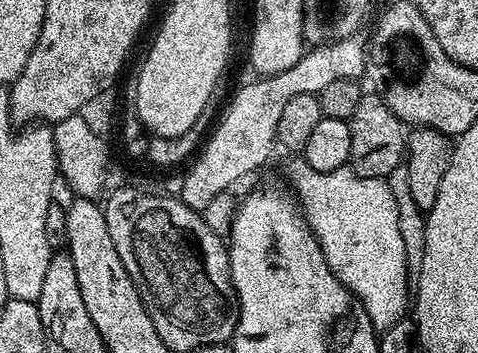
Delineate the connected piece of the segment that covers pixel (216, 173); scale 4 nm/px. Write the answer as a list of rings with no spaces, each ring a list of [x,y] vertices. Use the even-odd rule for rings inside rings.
[[[350,36],[328,46],[314,46],[301,57],[299,64],[287,68],[287,72],[261,76],[256,79],[258,82],[239,87],[229,107],[226,110],[224,107],[223,113],[216,119],[195,161],[188,167],[190,170],[186,172],[179,191],[181,201],[192,210],[205,212],[228,186],[235,185],[240,178],[259,169],[273,154],[279,115],[293,97],[300,94],[318,95],[335,80],[364,79],[367,74],[367,50],[363,42],[361,46],[359,39]]]

